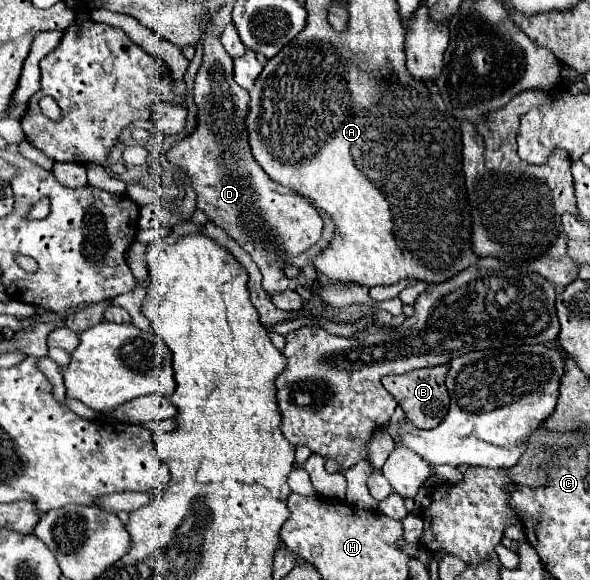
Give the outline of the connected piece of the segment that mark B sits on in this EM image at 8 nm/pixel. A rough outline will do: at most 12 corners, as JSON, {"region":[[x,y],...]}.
{"region":[[446,366],[384,376],[406,418],[434,428],[448,414]]}

